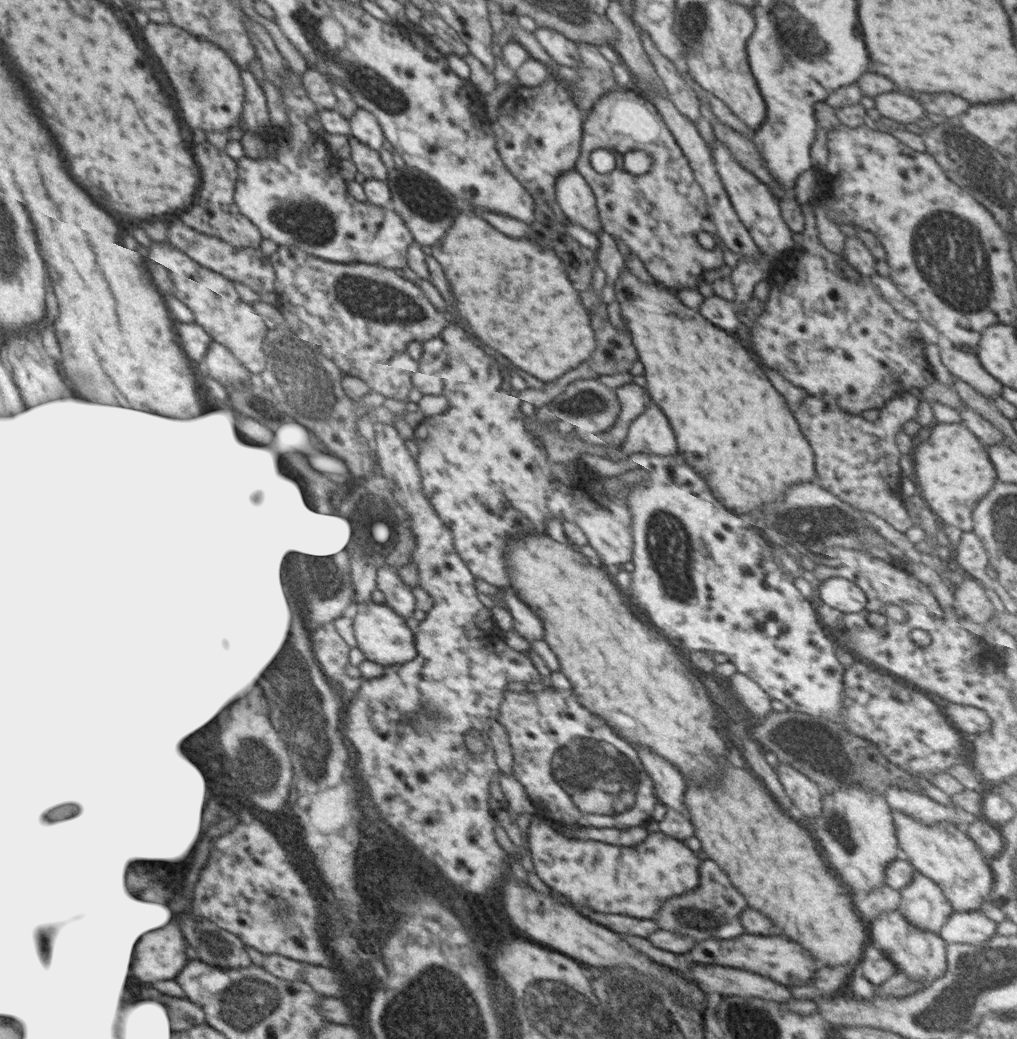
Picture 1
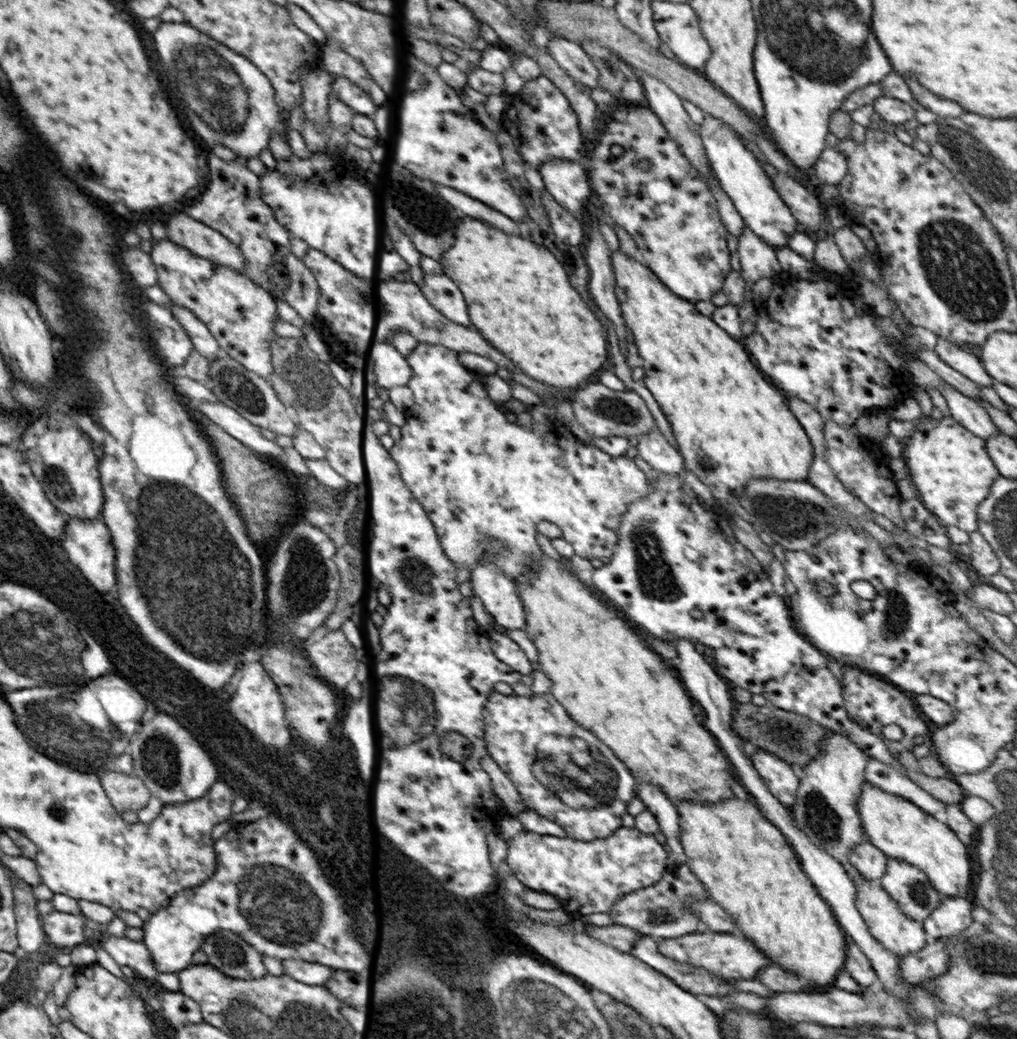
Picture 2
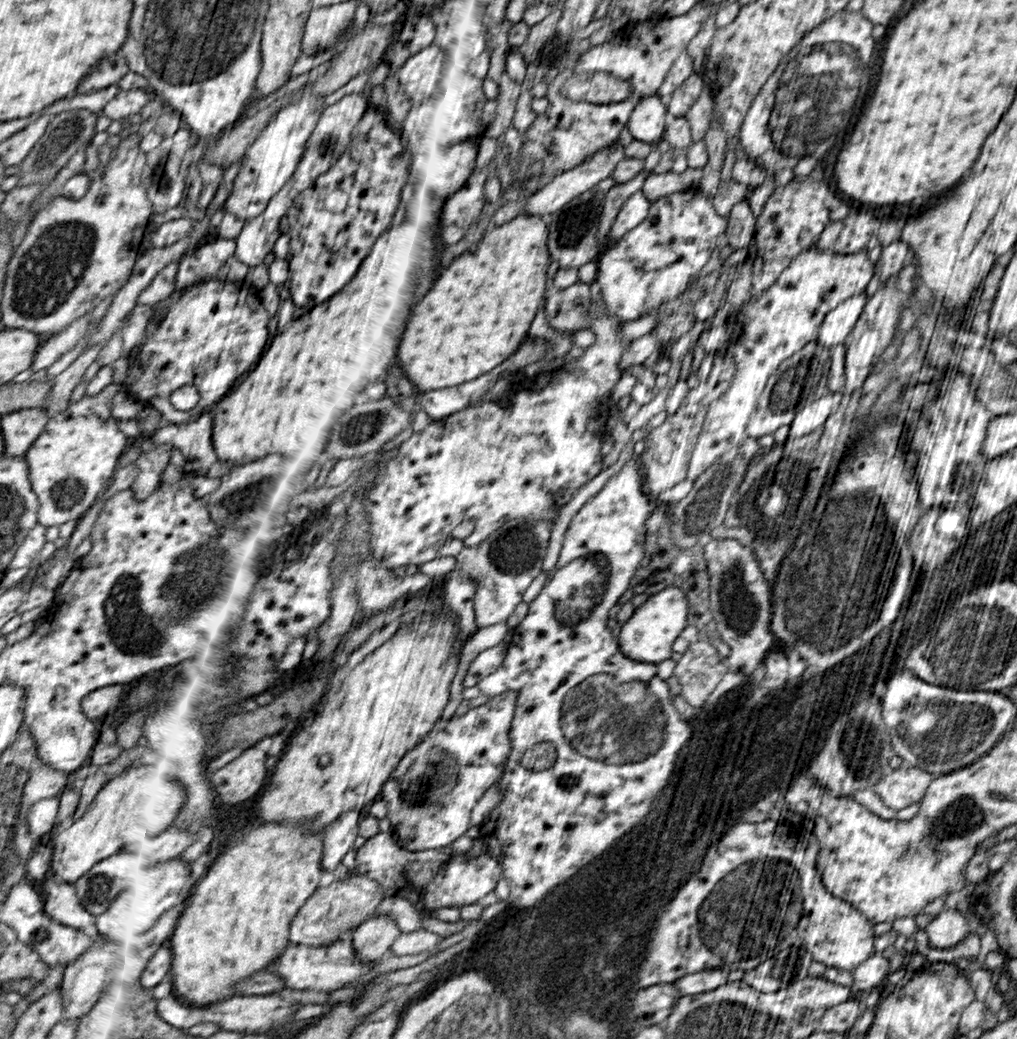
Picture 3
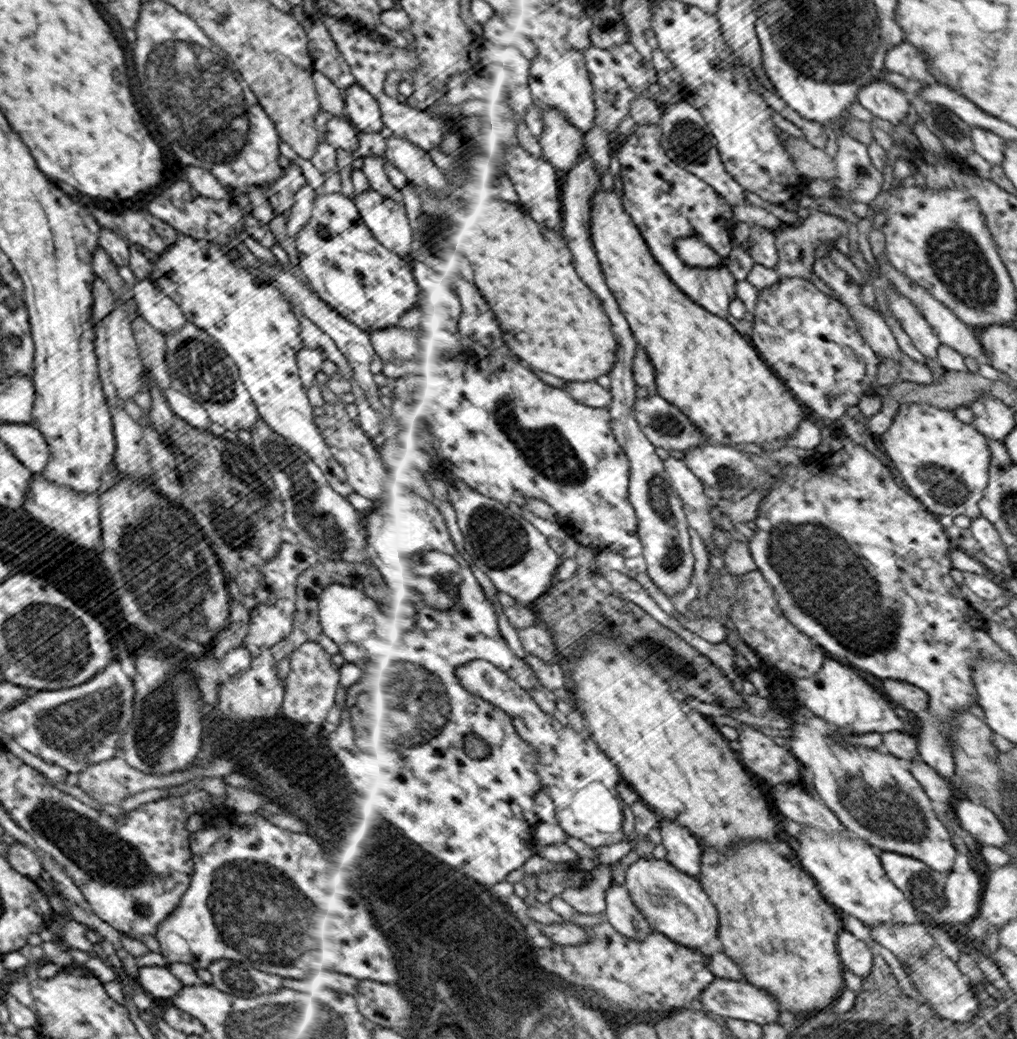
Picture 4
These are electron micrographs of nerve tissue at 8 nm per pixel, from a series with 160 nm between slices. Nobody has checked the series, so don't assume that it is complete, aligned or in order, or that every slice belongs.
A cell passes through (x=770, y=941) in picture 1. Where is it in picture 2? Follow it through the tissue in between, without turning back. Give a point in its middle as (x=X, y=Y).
(x=734, y=958)

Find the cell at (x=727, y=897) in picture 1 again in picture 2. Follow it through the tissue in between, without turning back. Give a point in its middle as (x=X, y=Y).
(x=663, y=912)

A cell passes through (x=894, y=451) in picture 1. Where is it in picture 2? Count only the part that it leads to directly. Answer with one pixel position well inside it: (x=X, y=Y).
(x=857, y=462)

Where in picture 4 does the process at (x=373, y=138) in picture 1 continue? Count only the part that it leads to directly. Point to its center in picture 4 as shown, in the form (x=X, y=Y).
(x=362, y=109)

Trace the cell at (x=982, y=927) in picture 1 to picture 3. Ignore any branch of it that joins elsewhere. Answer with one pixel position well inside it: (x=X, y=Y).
(x=59, y=900)

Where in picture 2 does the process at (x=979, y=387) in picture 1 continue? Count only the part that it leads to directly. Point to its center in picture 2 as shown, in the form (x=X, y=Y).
(x=968, y=365)

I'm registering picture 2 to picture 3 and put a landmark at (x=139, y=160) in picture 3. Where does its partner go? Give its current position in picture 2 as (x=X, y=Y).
(x=875, y=165)

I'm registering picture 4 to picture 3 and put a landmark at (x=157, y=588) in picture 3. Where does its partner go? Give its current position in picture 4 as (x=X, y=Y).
(x=862, y=587)

